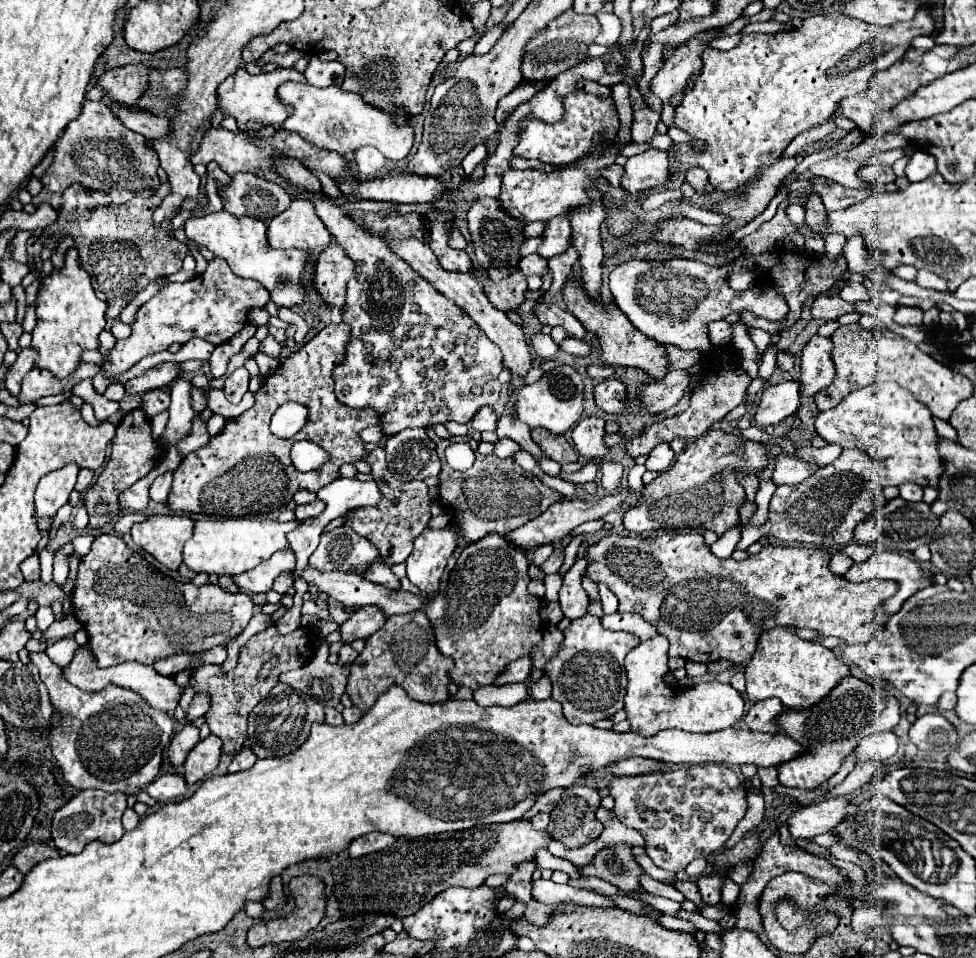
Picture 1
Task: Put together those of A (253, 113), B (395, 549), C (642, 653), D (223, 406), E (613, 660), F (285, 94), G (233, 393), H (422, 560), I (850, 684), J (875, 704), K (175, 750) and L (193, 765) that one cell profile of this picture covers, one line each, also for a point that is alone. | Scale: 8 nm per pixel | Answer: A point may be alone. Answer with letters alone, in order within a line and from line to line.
A
B
C
D
E
F
G
H
I J
K
L

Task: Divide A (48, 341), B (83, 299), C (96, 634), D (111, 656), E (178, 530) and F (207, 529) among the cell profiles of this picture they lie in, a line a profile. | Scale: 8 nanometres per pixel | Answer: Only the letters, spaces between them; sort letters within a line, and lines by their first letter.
A B
C D
E
F

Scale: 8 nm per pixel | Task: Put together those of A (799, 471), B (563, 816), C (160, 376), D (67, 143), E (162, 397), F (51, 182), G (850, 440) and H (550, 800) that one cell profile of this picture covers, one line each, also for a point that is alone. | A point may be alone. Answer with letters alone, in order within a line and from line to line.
A
B
C
D F
E
G
H

